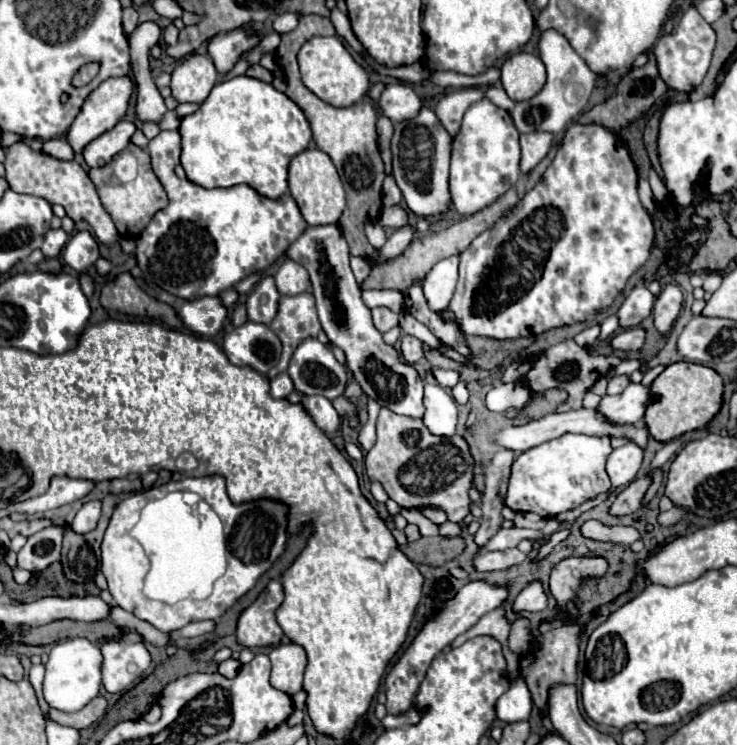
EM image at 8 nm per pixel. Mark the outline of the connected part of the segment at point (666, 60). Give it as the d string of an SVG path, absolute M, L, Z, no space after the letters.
M689 7L681 19L679 25L673 33L661 36L655 46L653 53L657 62L659 75L665 81L665 85L669 89L675 91L693 91L695 87L701 85L709 63L711 63L711 55L715 49L715 33L711 29L711 25L697 13L695 7Z

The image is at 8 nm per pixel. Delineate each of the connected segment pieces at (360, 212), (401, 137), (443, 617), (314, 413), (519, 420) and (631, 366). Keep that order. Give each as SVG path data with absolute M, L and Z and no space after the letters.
M303 15L299 19L299 25L295 31L281 35L281 45L275 51L275 59L277 63L283 67L285 71L285 81L287 81L287 91L285 95L295 101L301 111L305 113L311 131L313 131L313 141L315 147L321 149L323 153L327 153L333 161L333 165L337 167L337 173L341 177L341 183L345 187L347 193L347 209L343 211L341 219L339 219L339 227L349 243L349 251L351 255L375 261L377 259L377 249L367 241L363 227L367 223L377 221L379 211L381 211L381 185L385 179L385 171L383 171L383 161L379 155L379 147L377 147L377 133L375 133L375 123L377 123L377 113L375 109L367 103L367 101L359 101L351 107L343 107L337 109L325 101L321 101L317 95L313 95L301 81L299 75L299 67L297 67L297 51L301 49L301 45L315 37L315 35L335 35L335 29L329 21L329 17L323 15Z
M423 107L413 121L395 123L395 135L391 141L393 177L403 193L407 209L417 217L439 217L449 211L451 141L451 135L445 131L441 121L429 107Z
M471 581L463 589L459 589L457 595L453 597L453 601L449 601L449 605L445 605L445 609L441 609L441 613L437 613L437 617L433 621L425 623L425 627L419 631L419 635L415 637L411 647L401 655L401 659L389 671L389 675L385 679L385 685L387 685L387 705L385 707L387 707L387 711L391 715L405 713L413 705L417 689L419 689L421 681L425 679L425 673L427 673L431 661L435 659L435 655L441 653L447 645L451 645L455 637L459 637L461 633L471 629L485 613L499 607L505 599L507 599L507 589L493 587L485 581Z
M317 395L317 397L303 397L299 403L323 433L335 435L335 431L339 429L339 413L333 409L329 399Z
M549 389L541 395L537 395L531 405L527 405L515 419L513 419L513 425L525 425L533 419L541 419L549 413L553 413L563 401L567 399L567 393L563 389Z
M623 359L613 371L615 371L615 375L625 375L625 377L629 377L635 369L641 367L641 363L643 363L643 359Z

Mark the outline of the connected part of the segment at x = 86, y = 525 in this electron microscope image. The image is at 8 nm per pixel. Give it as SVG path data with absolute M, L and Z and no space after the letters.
M89 501L77 511L69 529L79 533L79 535L85 535L85 533L95 529L95 525L99 521L99 515L101 515L101 501Z

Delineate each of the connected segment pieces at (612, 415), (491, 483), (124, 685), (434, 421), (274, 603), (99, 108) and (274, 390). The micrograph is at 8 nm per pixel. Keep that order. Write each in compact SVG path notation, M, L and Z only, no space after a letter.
M629 383L623 393L617 397L603 397L599 409L609 421L617 421L621 425L625 423L637 423L643 419L645 409L657 399L657 395L651 391L649 385L643 383Z
M499 451L491 459L489 467L485 469L485 491L481 497L481 527L475 533L475 543L477 547L487 545L487 541L501 529L503 517L501 509L505 507L505 493L507 493L507 483L511 475L511 465L515 461L515 451Z
M109 641L101 645L103 653L103 687L107 693L123 693L135 685L149 667L151 657L143 643Z
M425 383L425 417L423 423L431 433L451 437L457 425L457 403L439 385Z
M271 581L265 591L251 603L239 617L237 641L243 647L269 647L279 645L283 629L275 621L275 611L283 603L283 587L279 581Z
M123 75L123 77L113 77L113 79L103 81L103 83L87 97L87 101L85 101L83 107L81 107L81 113L75 117L73 125L71 125L69 131L67 131L67 141L71 143L71 147L75 149L77 155L81 155L81 151L83 151L83 147L85 147L87 143L91 143L95 137L103 135L105 131L113 129L113 127L123 119L123 115L127 113L129 97L131 97L131 95L133 95L133 81L131 81L127 75Z
M279 373L269 383L269 393L271 393L273 399L285 399L291 391L293 391L293 383L289 381L287 373Z

